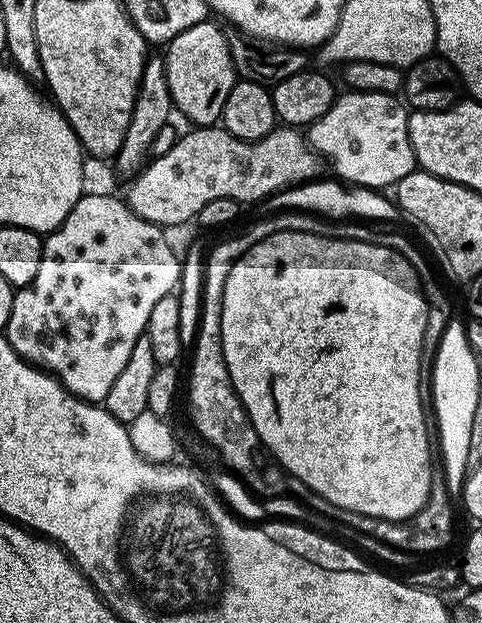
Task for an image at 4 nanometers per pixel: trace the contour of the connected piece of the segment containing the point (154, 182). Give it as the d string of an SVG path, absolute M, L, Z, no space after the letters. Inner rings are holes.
M220 125L212 127L194 126L193 131L182 134L163 156L153 157L145 166L132 176L129 192L123 195L130 209L143 217L143 221L151 221L157 227L170 229L180 223L196 220L199 209L211 201L233 199L242 205L257 203L260 199L268 200L279 191L294 185L316 180L322 174L323 160L309 145L308 138L300 130L278 125L271 133L261 139L240 139Z

